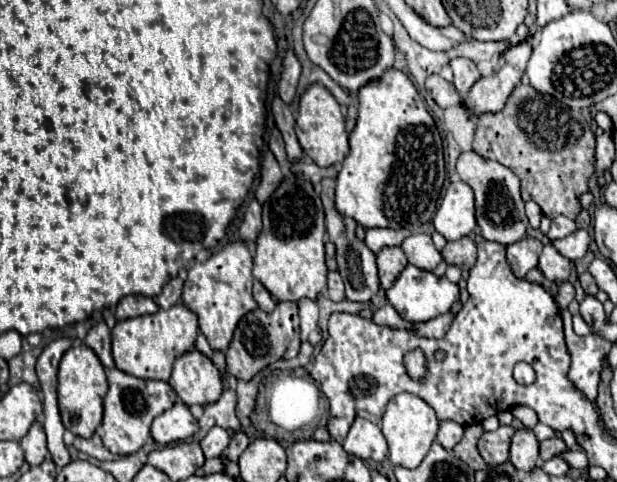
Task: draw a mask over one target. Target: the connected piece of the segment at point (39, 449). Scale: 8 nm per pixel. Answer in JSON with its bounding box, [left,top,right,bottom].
[20,422,48,466]

